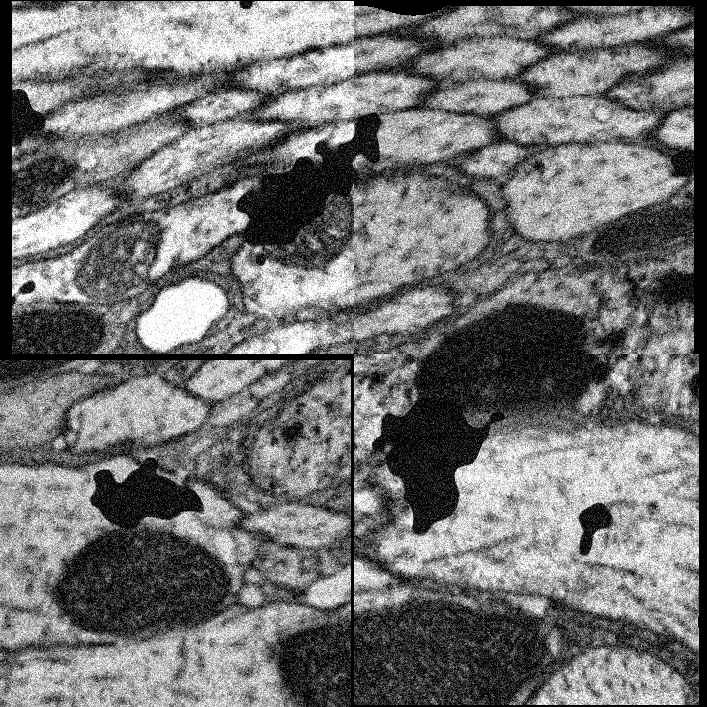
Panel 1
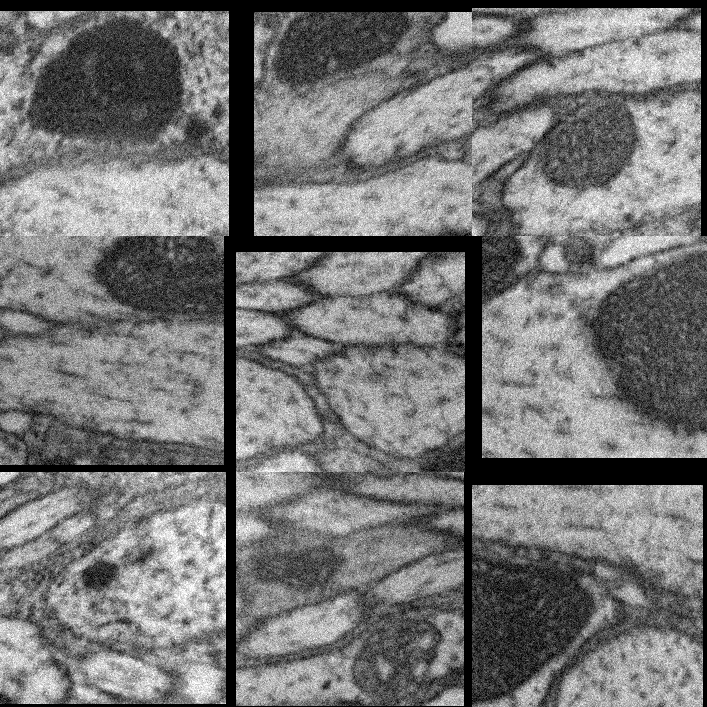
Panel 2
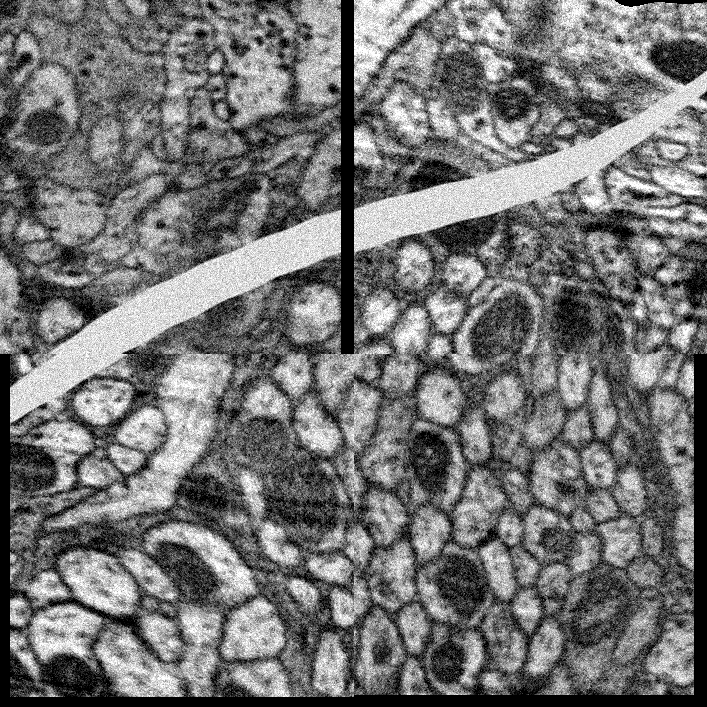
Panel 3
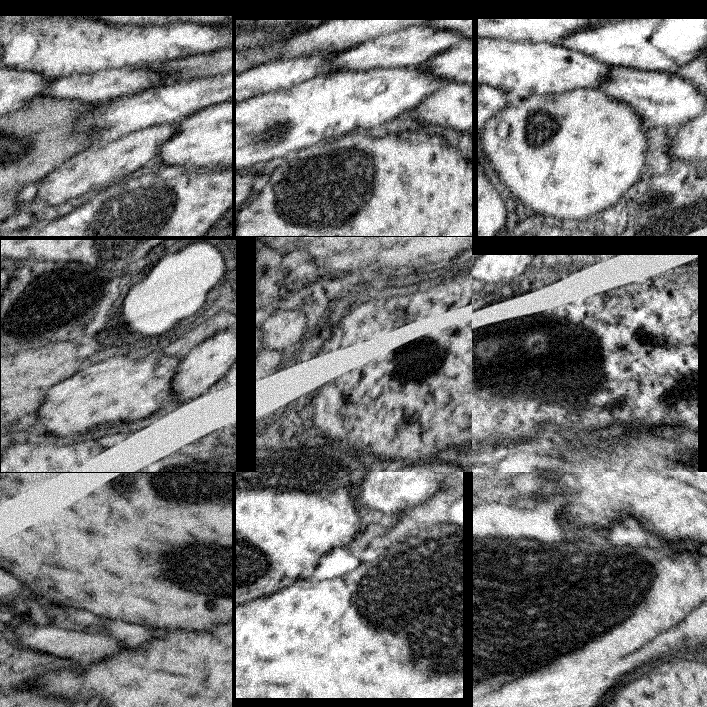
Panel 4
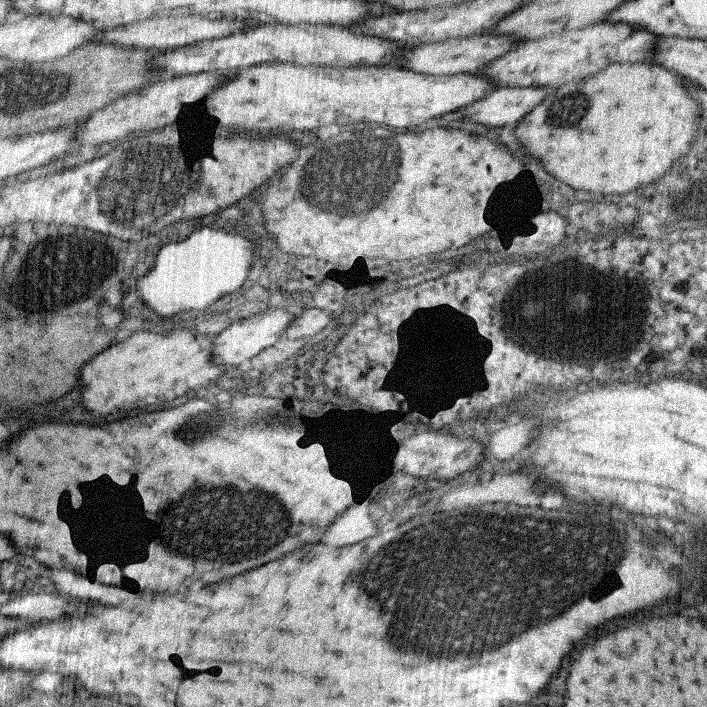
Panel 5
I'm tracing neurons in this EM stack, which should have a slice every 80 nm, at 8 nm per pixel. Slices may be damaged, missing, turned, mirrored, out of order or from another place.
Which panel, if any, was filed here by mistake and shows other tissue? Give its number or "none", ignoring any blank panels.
3

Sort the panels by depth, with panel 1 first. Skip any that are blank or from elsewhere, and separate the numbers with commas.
1, 2, 5, 4

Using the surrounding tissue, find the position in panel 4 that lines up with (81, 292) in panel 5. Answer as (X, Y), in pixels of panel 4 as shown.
(74, 318)

